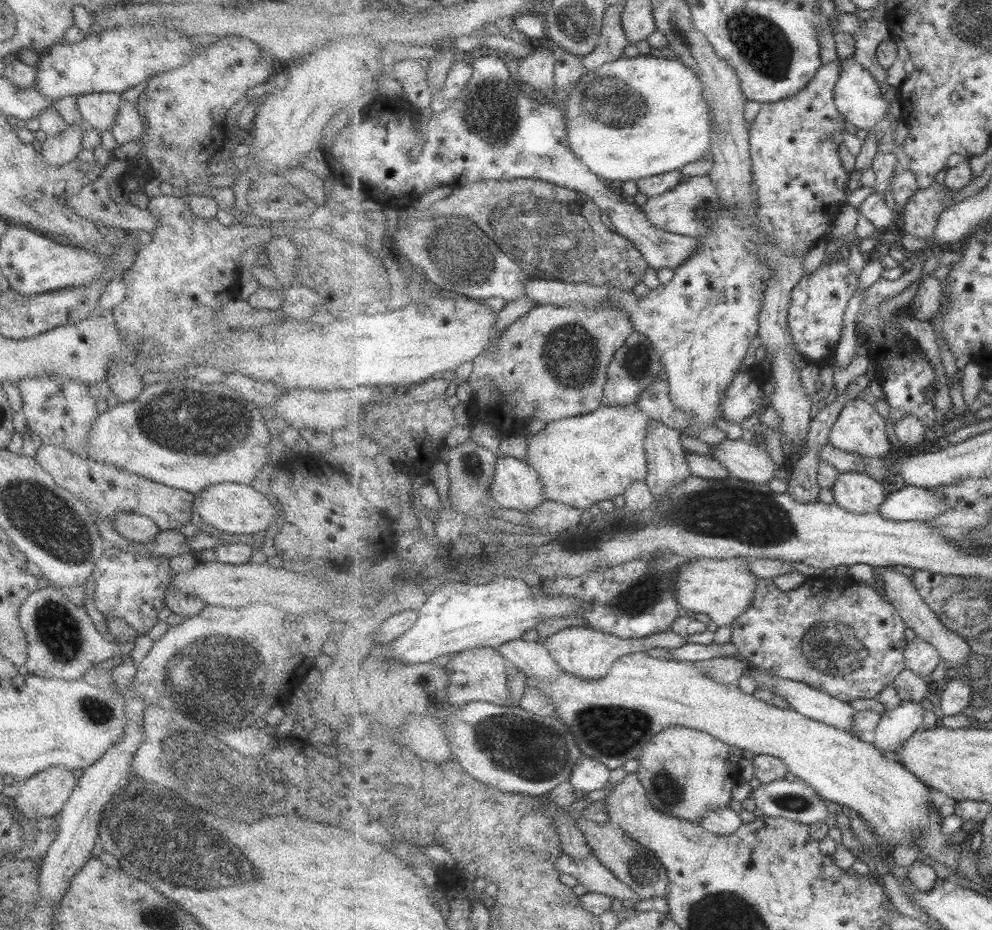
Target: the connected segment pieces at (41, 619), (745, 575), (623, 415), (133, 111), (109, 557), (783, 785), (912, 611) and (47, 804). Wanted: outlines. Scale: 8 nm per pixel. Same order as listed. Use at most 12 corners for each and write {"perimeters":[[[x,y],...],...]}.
{"perimeters":[[[35,590],[18,609],[29,674],[81,679],[131,652],[99,634],[66,591]],[[743,557],[679,566],[680,606],[733,624],[759,579]],[[603,404],[527,439],[548,501],[579,509],[649,473],[652,421]],[[121,100],[109,130],[117,145],[141,140],[135,104]],[[106,546],[95,609],[147,634],[165,607],[167,556]],[[805,781],[762,783],[751,798],[767,817],[815,824],[831,815]],[[881,567],[882,591],[941,661],[964,666],[971,646],[923,601],[911,576]],[[51,766],[14,797],[27,820],[54,818],[77,779]]]}

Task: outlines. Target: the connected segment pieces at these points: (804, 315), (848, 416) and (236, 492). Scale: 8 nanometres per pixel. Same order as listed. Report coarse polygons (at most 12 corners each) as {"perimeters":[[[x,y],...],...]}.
{"perimeters":[[[840,256],[793,288],[787,324],[815,365],[833,361],[859,275]],[[849,399],[829,442],[865,458],[893,448],[885,417]],[[225,482],[195,494],[191,512],[215,533],[265,532],[280,507]]]}

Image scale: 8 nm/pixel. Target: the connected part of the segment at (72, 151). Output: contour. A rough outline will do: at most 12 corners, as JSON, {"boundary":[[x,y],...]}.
{"boundary":[[68,125],[39,146],[45,164],[63,166],[81,150],[83,127]]}

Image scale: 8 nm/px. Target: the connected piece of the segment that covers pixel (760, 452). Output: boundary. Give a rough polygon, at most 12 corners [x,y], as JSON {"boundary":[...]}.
{"boundary":[[743,439],[709,445],[731,476],[764,484],[777,466],[765,447]]}

